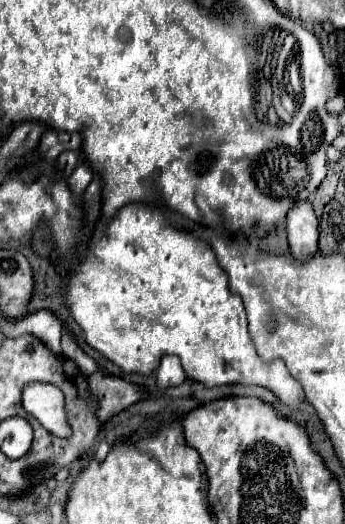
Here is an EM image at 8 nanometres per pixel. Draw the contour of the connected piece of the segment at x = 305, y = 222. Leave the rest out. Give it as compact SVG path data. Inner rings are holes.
M309 201L295 203L285 217L287 239L291 247L291 255L297 261L305 261L313 253L317 253L317 235L319 235L319 219Z

